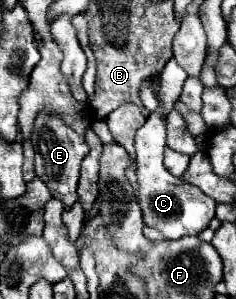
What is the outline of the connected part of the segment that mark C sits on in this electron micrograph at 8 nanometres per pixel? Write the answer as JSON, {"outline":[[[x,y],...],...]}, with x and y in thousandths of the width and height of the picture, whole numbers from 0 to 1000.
{"outline":[[[648,261],[648,314],[674,341],[674,361],[640,375],[614,415],[572,448],[572,508],[581,508],[581,609],[589,609],[589,656],[597,656],[597,709],[606,742],[648,756],[699,783],[699,796],[742,803],[775,789],[826,789],[886,756],[886,736],[911,722],[911,669],[869,656],[818,615],[792,615],[775,595],[716,582],[691,555],[691,502],[708,488],[699,462],[699,395],[691,395],[691,334],[674,308],[674,261]]]}

